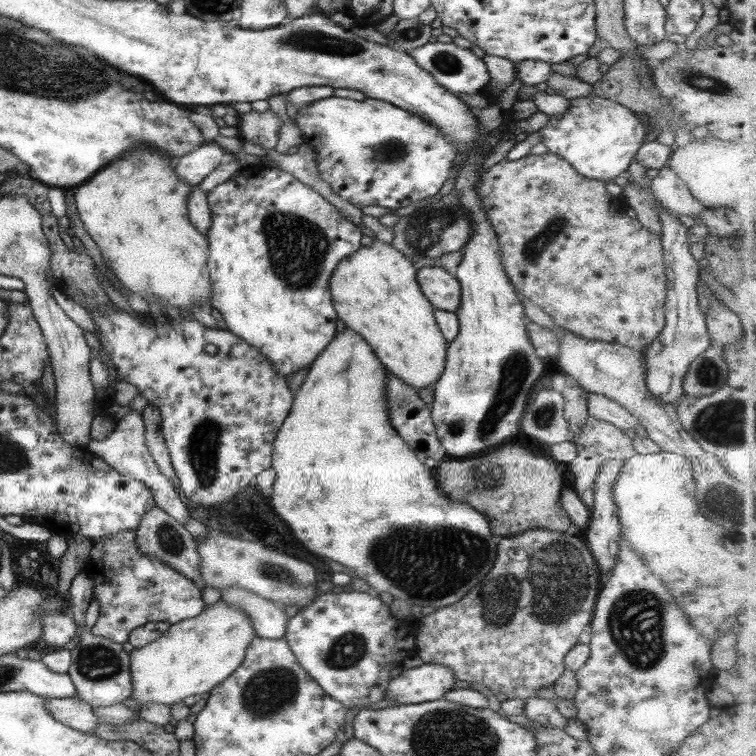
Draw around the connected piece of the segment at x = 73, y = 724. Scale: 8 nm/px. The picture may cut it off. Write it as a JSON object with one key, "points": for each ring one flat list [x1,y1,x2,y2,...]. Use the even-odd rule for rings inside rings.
{"points":[[77,697,49,698,45,706,53,720,83,734,91,734,99,724,92,706]]}

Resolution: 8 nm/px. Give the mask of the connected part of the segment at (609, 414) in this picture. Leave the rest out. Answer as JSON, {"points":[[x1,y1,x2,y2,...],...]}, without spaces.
{"points":[[587,393,585,399,587,414,591,418,602,420,618,429,634,428,637,419,623,410,619,404,596,393]]}

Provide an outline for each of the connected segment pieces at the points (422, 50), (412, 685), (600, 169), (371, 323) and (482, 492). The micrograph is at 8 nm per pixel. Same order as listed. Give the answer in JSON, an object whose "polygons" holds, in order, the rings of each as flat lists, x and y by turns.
{"polygons":[[[453,43,422,44,406,52,422,69,425,69,442,87,455,94,480,94,487,89,489,75,482,59,475,57,469,49,457,47]],[[421,664,401,673,396,678,390,679,387,685,386,696,384,699,395,700,397,705,419,704,435,699,441,699,448,691,453,689,454,674,446,666,437,664]],[[593,95,569,100,565,114,552,116,539,130,541,144,549,154,556,154,577,174,589,180,611,182,626,172,644,140,643,126,627,108]],[[373,238,373,242,369,246,359,246,355,252,348,254,346,257,340,258,331,271,330,277,327,278,327,288,329,296,331,297,332,307,335,311,336,317,343,322,344,328,352,330,355,334,358,334,369,345,369,348,373,351,373,354,380,360,380,363,384,366,385,371,390,375,399,378,399,381,403,381,405,384,412,386,415,390,421,387,427,386,430,382,437,381,437,378,441,376,444,367,444,358,448,342,442,337,441,331,433,318,432,304,427,302,427,299,421,294,419,285,416,281,416,270,413,268,413,263,407,260,400,252,397,252,390,244,380,242]],[[518,446,494,448,495,452,475,456,475,462,446,458,431,470,439,490,457,503,467,503,482,514,495,537,541,529,563,533,570,526,570,518,560,507,561,474,557,462,551,458,537,458]]]}

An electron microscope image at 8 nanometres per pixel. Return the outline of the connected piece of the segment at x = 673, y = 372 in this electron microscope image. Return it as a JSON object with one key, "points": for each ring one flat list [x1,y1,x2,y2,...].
{"points":[[654,200,654,207,661,221,661,250,663,250,667,290,664,304,664,325,644,350,644,383,647,391,661,402,675,404,683,396,682,380,692,358,701,354,709,345,705,315,697,305,697,272,699,265,691,257,686,230,679,221,661,209]]}

